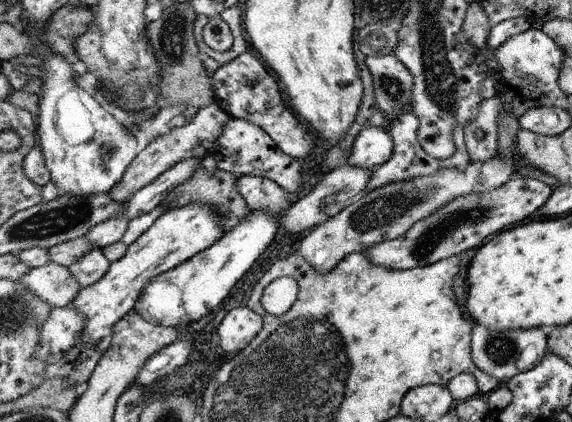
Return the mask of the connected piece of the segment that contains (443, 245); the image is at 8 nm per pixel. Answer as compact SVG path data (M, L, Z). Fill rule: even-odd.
M526 175L514 176L508 179L502 187L489 190L488 192L462 195L453 201L447 202L446 206L442 206L438 211L432 212L426 219L419 220L406 234L392 240L383 240L382 243L378 243L376 246L370 247L362 253L370 258L373 265L380 265L387 269L408 270L423 267L424 265L429 265L454 255L460 255L460 252L464 252L464 250L482 246L484 240L490 234L500 232L504 228L510 228L514 224L518 225L518 222L522 222L524 218L528 218L530 214L538 211L550 198L552 192L553 190L550 186L538 179L533 179Z

